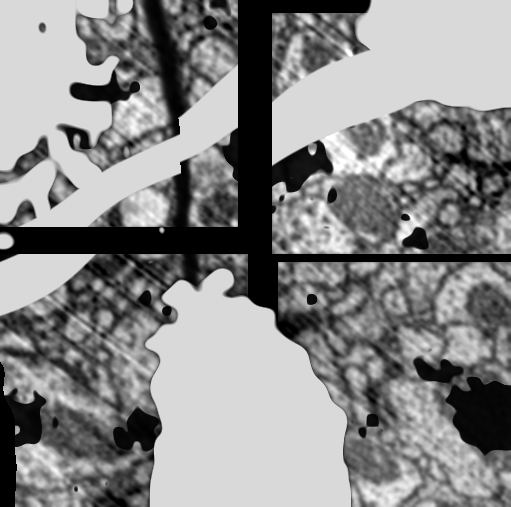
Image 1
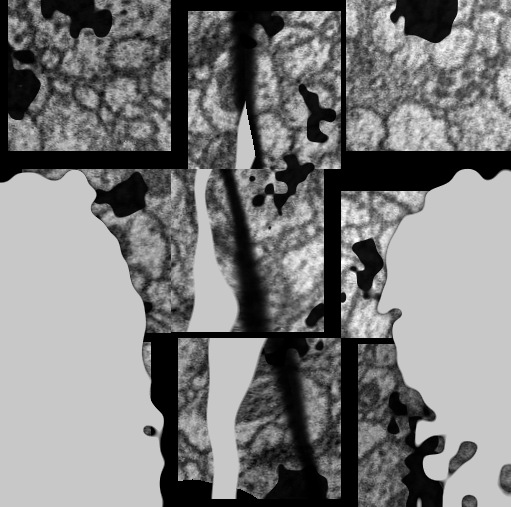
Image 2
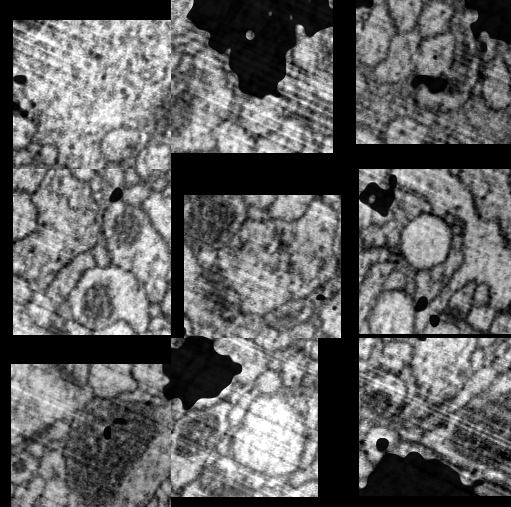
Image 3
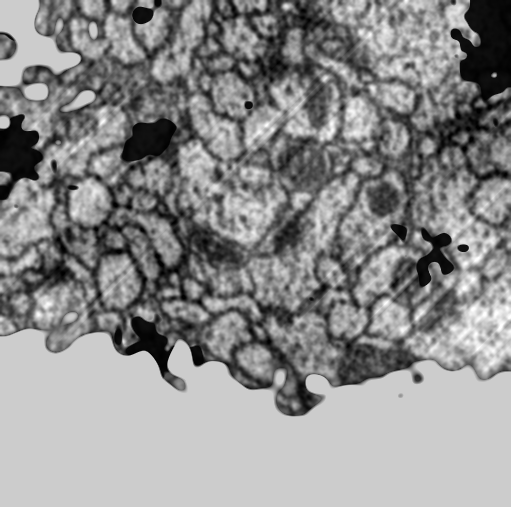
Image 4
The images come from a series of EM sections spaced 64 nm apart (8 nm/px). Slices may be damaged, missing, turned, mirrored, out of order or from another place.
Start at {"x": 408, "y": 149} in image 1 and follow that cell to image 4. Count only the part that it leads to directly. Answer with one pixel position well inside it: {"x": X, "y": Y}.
{"x": 360, "y": 119}

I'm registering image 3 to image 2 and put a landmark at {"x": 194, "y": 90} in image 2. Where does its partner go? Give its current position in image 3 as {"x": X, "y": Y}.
{"x": 163, "y": 147}

